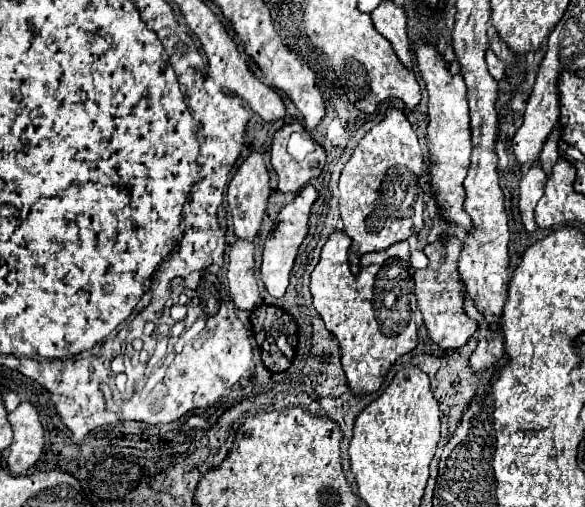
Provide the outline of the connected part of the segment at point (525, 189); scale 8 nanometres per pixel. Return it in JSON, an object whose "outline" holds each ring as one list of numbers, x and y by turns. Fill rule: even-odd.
{"outline":[[534,164,534,166,530,166,530,170,524,174,524,178,520,182,520,214,522,214,522,224,530,234,536,232,534,208,536,208,536,202,544,194,546,180,548,178,546,178,544,170,540,168,540,164]]}

